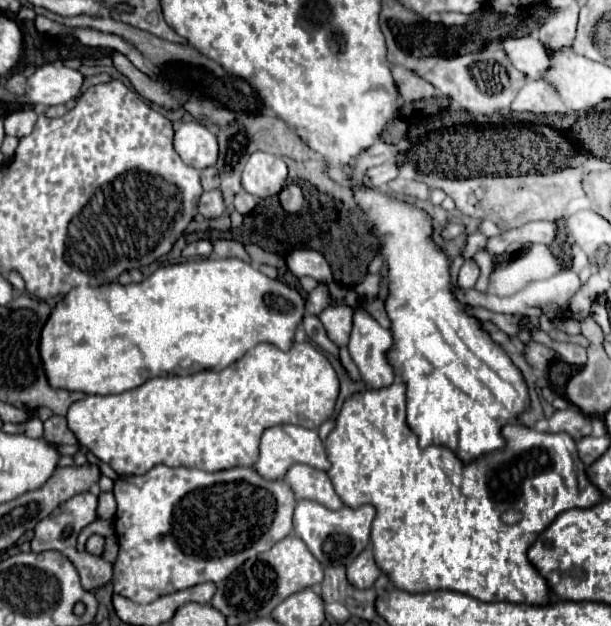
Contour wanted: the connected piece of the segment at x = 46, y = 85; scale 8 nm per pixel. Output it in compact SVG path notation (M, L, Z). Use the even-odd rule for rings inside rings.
M47 63L27 79L27 95L33 105L61 105L79 95L83 81L81 71Z

